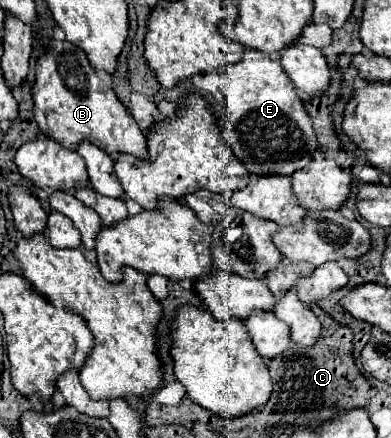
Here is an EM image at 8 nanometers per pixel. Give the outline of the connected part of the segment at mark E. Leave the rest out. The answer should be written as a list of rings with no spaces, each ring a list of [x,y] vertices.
[[[246,48],[240,62],[232,64],[224,76],[222,94],[226,98],[226,114],[222,116],[222,136],[234,156],[238,156],[248,172],[252,174],[292,174],[298,168],[306,168],[310,162],[310,152],[318,148],[316,134],[312,122],[302,106],[302,98],[298,96],[294,84],[282,70],[282,66],[270,58],[266,52],[258,52],[254,48]]]

